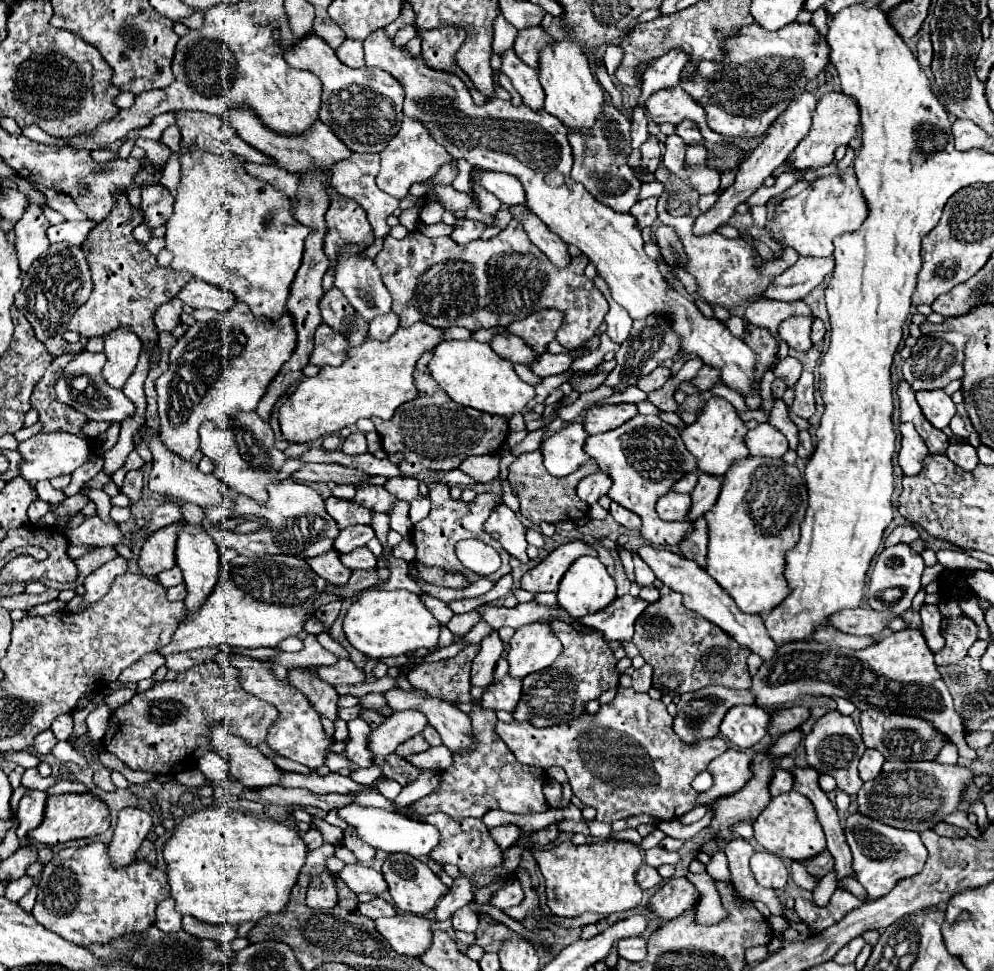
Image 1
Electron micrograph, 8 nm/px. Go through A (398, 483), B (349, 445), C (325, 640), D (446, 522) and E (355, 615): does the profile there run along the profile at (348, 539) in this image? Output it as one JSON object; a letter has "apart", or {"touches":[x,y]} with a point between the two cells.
{"A":"apart","B":"apart","C":"apart","D":"apart","E":"apart"}

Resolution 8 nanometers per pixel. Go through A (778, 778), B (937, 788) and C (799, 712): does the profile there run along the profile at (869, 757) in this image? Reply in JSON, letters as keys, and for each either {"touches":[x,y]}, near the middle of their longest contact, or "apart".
{"A":"apart","B":{"touches":[878,774]},"C":"apart"}

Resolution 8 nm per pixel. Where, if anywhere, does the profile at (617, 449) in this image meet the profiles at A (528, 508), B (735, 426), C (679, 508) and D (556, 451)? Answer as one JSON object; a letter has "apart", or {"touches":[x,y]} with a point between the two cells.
{"A":{"touches":[595,462]},"B":{"touches":[688,450]},"C":{"touches":[660,516]},"D":{"touches":[584,450]}}

